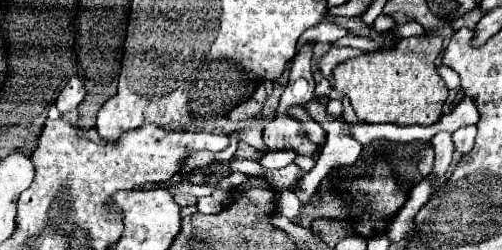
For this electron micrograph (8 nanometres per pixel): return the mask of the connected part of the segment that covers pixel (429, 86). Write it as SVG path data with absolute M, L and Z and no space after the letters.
M441 35L411 37L397 41L391 49L347 59L333 69L335 91L349 97L361 121L393 121L399 127L433 125L441 117L441 107L447 101L447 87L435 65L441 47Z

